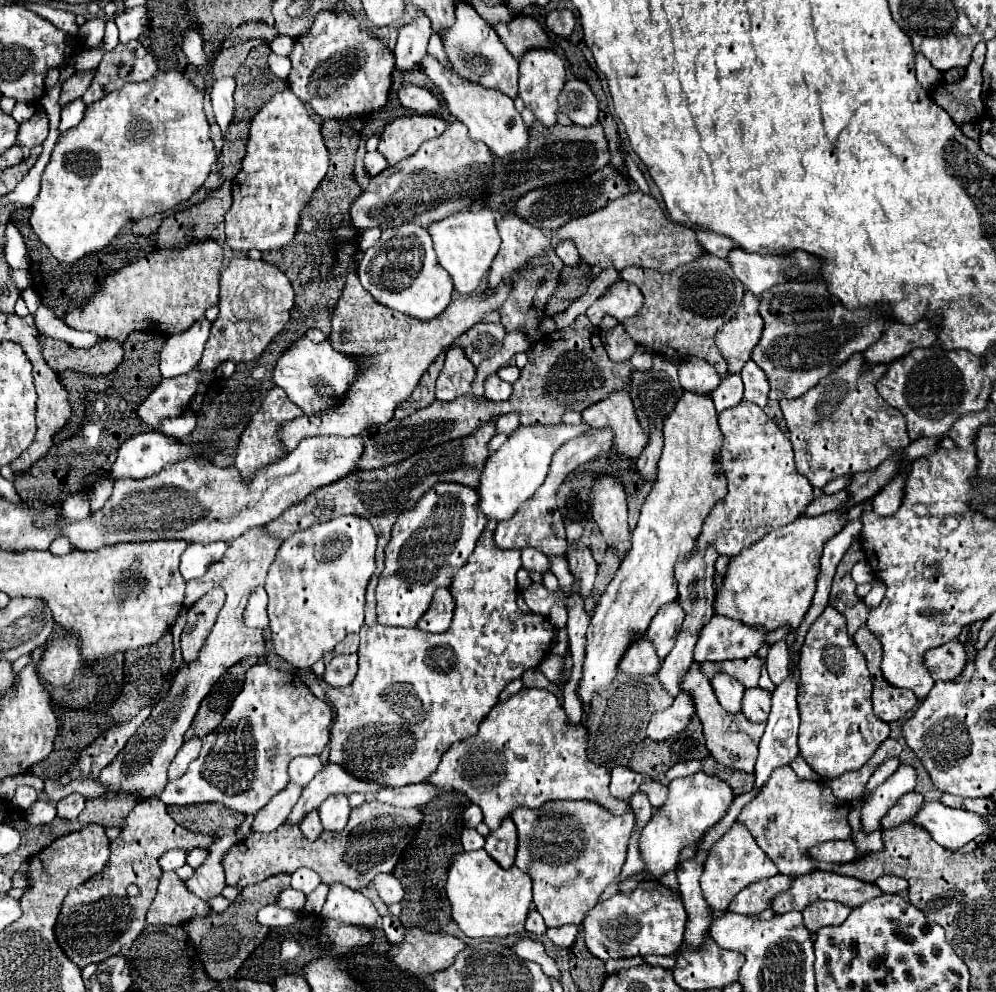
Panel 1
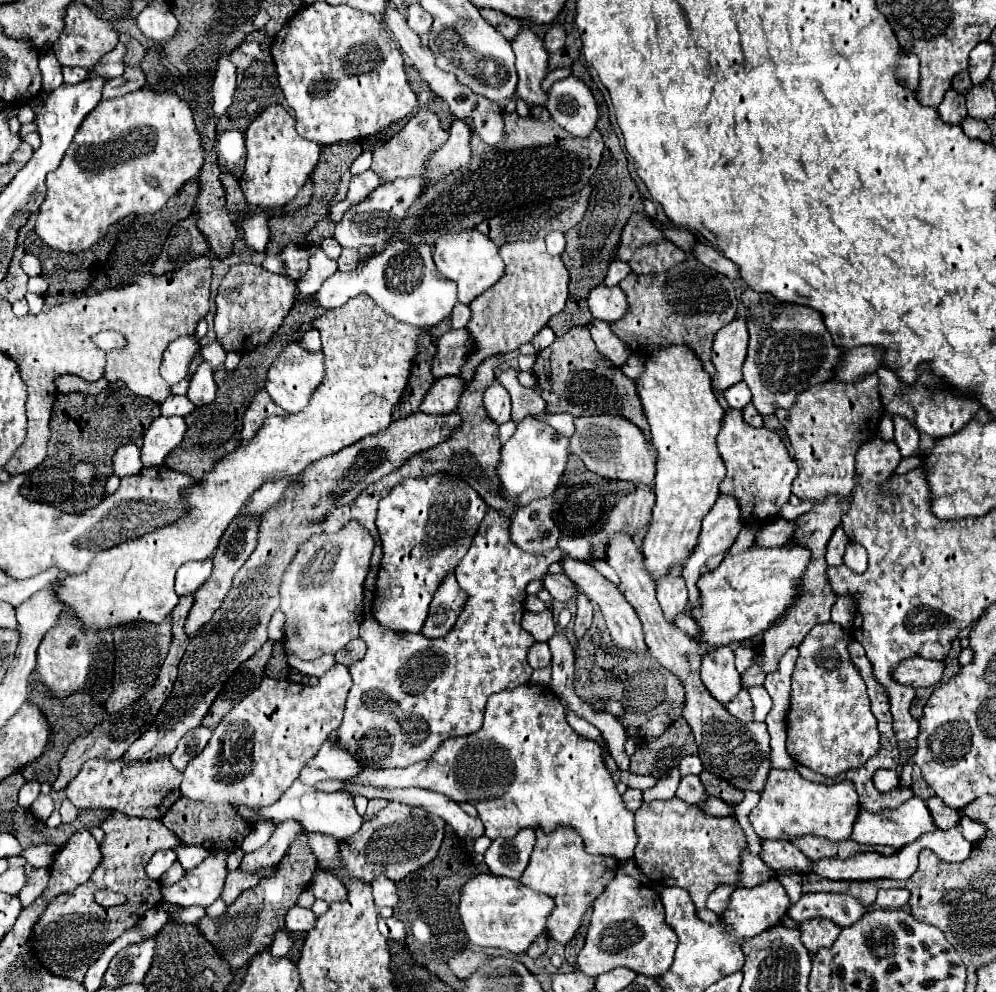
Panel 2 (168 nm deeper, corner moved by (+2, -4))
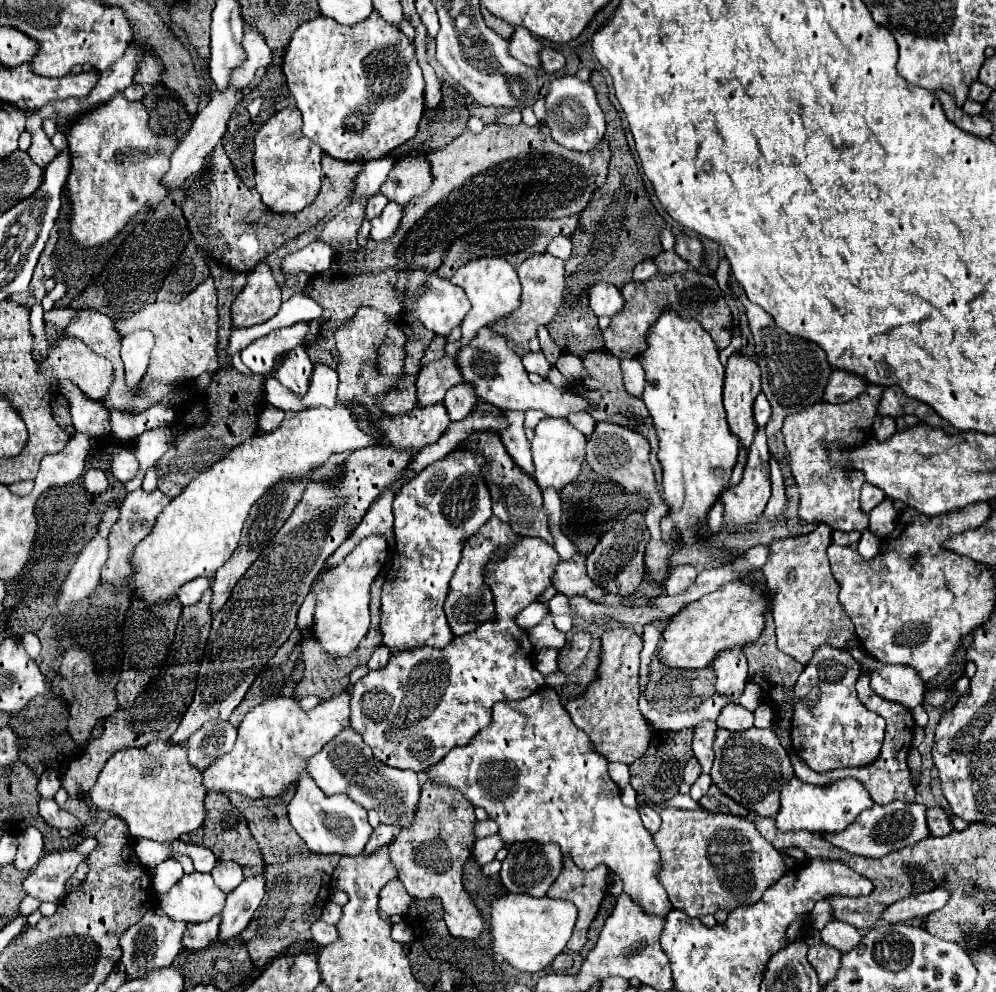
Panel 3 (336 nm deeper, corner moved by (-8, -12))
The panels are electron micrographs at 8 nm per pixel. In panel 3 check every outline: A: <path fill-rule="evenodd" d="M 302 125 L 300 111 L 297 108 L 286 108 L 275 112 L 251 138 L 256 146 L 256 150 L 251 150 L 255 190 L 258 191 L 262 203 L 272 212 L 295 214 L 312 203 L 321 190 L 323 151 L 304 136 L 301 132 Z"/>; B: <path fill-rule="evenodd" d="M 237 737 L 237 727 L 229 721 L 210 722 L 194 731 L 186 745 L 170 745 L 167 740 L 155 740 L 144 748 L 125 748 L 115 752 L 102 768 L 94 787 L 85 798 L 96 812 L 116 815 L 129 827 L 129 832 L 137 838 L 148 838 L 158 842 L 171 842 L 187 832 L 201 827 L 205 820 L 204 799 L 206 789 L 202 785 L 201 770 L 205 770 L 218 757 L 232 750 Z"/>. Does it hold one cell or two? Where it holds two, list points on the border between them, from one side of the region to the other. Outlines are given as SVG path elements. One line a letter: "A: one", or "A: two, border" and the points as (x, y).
A: one
B: two, border (185, 745), (187, 761), (200, 770)

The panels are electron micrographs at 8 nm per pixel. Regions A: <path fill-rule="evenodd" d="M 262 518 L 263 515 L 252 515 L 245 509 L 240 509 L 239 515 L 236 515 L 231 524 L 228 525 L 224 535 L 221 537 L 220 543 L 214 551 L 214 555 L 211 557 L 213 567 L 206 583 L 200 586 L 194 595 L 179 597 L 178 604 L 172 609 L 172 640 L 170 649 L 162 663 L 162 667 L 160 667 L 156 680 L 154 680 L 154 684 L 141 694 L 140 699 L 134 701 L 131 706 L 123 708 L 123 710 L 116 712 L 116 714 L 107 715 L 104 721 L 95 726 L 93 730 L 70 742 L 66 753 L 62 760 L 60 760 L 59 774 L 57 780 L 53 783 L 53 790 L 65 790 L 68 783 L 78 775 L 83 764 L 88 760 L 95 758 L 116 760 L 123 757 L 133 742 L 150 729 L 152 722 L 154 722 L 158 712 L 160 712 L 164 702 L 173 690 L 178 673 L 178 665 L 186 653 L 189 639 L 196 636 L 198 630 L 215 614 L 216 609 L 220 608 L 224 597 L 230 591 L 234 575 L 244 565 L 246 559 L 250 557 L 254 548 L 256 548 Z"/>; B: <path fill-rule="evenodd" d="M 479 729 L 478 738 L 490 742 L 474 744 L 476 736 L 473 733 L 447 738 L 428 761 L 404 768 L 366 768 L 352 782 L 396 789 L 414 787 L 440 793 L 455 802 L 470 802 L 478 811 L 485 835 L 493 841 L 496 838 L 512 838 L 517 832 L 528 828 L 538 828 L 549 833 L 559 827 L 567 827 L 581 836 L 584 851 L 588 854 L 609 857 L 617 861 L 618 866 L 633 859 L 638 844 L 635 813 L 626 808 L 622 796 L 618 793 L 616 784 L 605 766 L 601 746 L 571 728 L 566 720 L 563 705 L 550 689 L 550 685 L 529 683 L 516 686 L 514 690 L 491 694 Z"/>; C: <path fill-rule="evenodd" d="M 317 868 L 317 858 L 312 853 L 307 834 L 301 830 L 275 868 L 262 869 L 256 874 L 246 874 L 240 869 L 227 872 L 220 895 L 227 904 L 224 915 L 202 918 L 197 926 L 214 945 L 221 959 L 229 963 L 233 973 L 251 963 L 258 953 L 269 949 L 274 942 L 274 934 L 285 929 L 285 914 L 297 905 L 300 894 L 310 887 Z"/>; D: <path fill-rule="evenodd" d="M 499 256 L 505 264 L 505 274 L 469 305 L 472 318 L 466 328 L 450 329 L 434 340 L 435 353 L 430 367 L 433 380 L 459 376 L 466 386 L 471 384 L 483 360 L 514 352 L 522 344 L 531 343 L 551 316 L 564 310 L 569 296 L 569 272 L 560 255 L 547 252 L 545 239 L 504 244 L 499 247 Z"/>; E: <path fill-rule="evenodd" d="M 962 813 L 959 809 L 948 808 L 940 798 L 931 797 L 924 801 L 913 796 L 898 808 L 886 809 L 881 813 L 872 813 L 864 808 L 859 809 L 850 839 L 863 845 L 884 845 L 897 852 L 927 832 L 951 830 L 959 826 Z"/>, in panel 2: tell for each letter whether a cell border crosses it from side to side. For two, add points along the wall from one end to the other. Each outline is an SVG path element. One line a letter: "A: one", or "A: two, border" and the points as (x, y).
A: two, border (193, 595), (193, 603), (184, 622), (184, 628), (189, 638)
B: one
C: two, border (275, 868), (271, 875), (263, 877), (257, 883), (245, 889), (227, 905)
D: two, border (465, 328), (473, 348), (467, 354), (459, 375)
E: two, border (926, 801), (925, 806), (931, 819), (939, 828)

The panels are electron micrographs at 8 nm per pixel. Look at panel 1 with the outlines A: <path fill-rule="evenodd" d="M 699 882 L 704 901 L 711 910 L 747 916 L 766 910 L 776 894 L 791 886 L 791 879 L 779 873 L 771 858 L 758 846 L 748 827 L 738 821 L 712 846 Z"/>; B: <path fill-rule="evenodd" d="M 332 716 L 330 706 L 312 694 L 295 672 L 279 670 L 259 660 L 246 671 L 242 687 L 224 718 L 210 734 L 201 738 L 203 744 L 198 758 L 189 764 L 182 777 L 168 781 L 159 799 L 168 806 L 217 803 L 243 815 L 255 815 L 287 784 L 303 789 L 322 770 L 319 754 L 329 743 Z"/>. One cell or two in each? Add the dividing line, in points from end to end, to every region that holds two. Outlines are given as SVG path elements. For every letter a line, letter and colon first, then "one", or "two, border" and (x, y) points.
A: two, border (779, 873), (748, 883), (729, 901), (727, 910)
B: two, border (318, 756), (298, 755), (295, 757), (286, 767), (289, 782)

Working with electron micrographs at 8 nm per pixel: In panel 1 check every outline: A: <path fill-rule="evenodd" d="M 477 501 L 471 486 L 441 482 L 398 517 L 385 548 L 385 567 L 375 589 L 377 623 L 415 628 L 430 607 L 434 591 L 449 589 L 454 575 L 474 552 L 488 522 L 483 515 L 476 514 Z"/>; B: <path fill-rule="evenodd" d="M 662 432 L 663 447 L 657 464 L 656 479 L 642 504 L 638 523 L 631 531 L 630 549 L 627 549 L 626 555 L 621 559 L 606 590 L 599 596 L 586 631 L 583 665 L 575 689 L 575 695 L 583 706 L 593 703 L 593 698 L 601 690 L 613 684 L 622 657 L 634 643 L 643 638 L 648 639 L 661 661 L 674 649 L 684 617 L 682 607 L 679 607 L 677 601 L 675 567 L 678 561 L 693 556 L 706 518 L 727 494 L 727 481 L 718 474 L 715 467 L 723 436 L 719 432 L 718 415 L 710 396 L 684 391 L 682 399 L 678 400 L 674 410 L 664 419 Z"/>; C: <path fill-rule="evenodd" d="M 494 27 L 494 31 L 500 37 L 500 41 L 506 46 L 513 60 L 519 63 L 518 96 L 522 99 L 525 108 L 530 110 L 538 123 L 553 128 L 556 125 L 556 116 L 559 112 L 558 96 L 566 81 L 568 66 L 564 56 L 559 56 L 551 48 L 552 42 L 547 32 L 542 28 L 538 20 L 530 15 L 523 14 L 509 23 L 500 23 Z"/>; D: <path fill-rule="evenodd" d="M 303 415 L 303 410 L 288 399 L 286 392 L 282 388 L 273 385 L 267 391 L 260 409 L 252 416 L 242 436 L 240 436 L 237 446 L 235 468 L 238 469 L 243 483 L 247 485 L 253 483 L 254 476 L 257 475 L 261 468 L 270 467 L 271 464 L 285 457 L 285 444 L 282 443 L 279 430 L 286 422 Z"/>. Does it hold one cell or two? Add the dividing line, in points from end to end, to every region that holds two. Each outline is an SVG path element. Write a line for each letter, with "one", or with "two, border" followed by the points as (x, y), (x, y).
A: one
B: two, border (676, 601), (666, 603), (655, 613), (649, 622), (644, 637)
C: two, border (550, 49), (536, 48), (529, 50), (521, 58), (520, 63)
D: one

